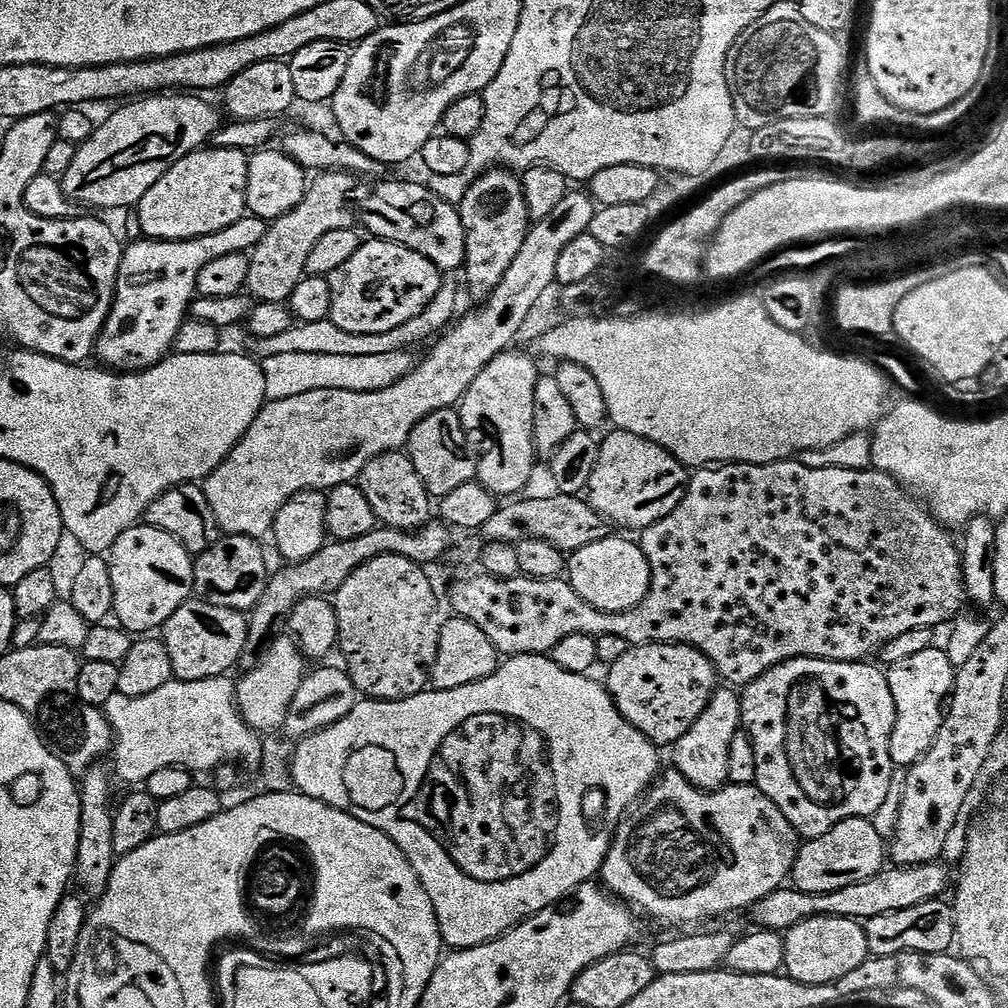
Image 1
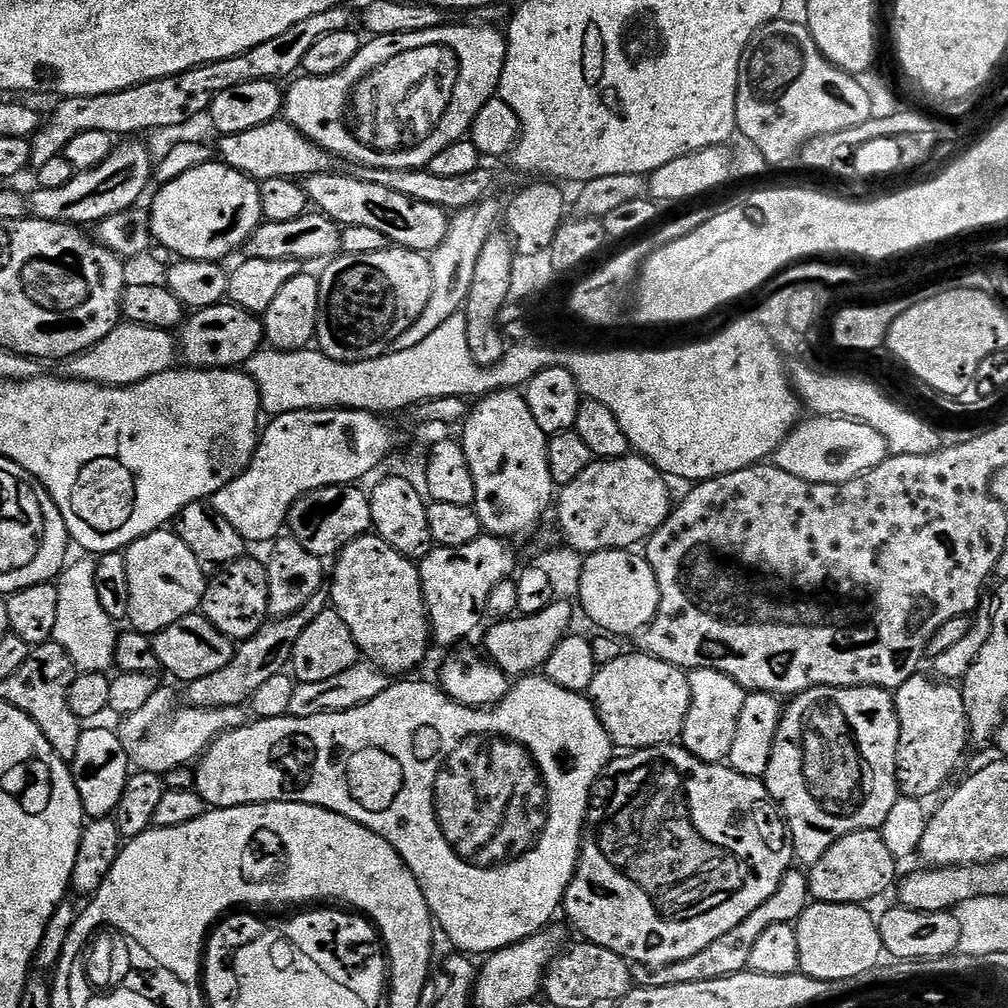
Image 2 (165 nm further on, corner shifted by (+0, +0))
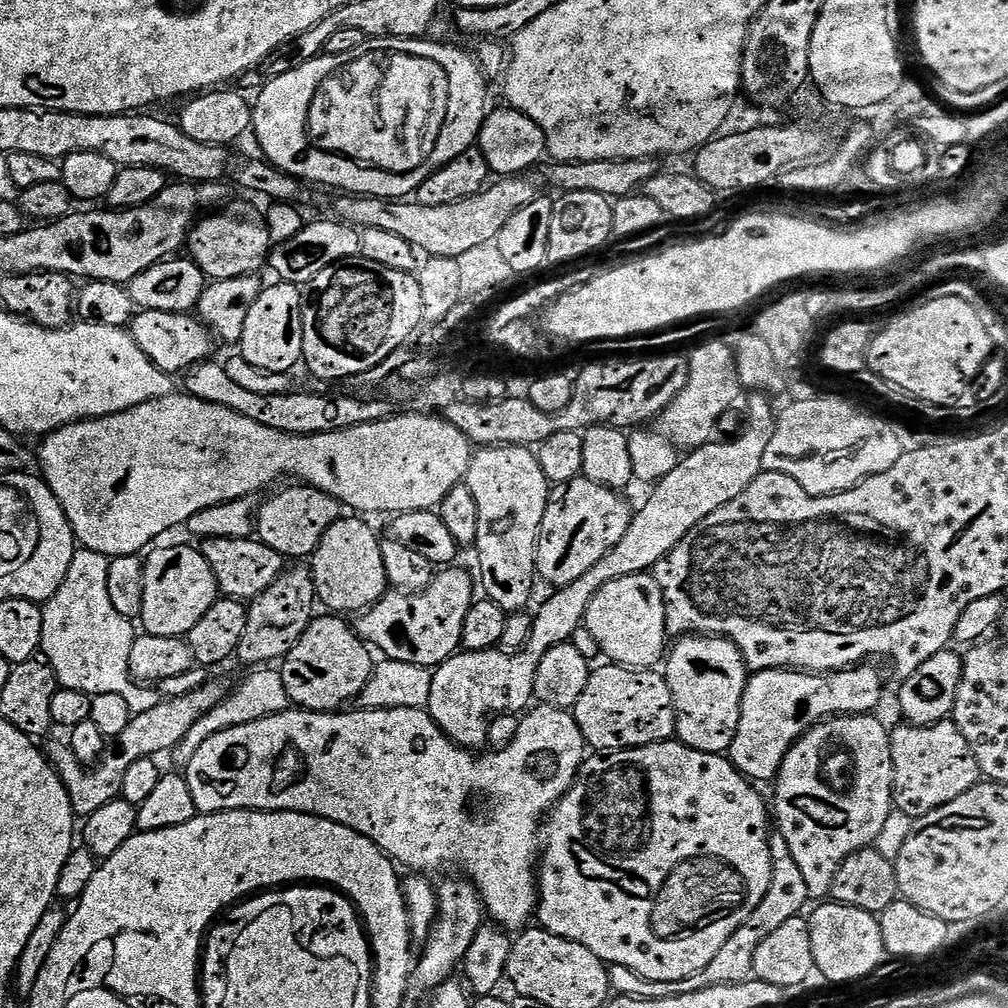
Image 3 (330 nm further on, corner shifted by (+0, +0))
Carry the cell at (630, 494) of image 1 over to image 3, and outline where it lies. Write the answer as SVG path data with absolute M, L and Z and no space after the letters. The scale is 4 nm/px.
M581 478L563 485L562 490L548 501L548 509L540 527L540 545L536 571L541 581L549 580L556 588L578 582L594 562L598 562L630 530L634 508L623 500L615 488L598 480Z

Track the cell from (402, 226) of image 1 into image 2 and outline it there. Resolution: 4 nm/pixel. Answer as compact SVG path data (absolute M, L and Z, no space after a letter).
M332 172L309 176L302 187L309 201L316 204L321 213L340 226L370 226L378 230L393 245L409 248L412 252L430 254L442 244L450 227L450 218L445 209L430 206L426 202L414 202L406 194L394 194L386 186L374 186L354 178L351 174L336 176Z

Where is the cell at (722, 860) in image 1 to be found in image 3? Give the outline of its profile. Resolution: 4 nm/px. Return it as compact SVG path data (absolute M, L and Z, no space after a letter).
M679 739L663 740L641 748L609 751L600 761L589 759L586 771L573 784L567 795L552 809L546 820L546 843L538 868L538 920L545 932L558 934L570 942L586 946L605 964L626 966L647 980L678 982L698 974L726 946L726 942L758 910L772 885L772 842L768 832L770 804L760 797L755 783L734 767L727 755L703 752L680 743Z

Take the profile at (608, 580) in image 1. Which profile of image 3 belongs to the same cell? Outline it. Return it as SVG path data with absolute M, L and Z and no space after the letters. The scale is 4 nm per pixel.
M639 572L606 582L606 586L594 594L594 602L590 602L588 612L584 615L583 627L590 630L601 653L611 663L622 664L625 668L655 669L656 663L665 659L666 645L670 640L666 600L659 579L648 572Z

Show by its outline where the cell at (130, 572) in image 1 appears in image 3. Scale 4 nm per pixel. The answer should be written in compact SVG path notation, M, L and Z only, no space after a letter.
M160 548L152 557L144 560L144 615L142 623L144 623L143 631L149 636L179 636L187 637L190 630L194 630L194 626L198 626L198 622L202 622L202 618L207 612L216 605L218 597L221 595L220 585L216 582L216 575L210 566L210 562L204 557L203 551L197 548Z

